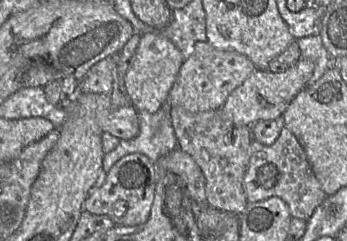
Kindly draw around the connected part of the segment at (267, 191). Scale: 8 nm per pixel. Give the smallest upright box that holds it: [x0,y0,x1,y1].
[243,127,326,221]

